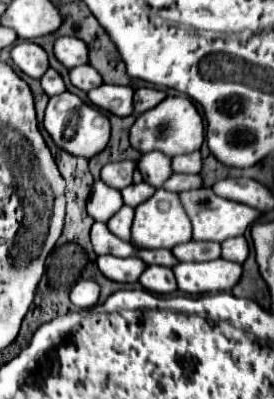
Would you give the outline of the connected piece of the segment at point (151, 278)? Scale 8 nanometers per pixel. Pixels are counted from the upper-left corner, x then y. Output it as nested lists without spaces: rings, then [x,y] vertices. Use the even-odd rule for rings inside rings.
[[[148,266],[140,276],[140,284],[154,294],[172,294],[178,290],[174,272],[166,266]]]

